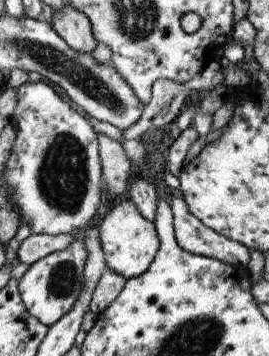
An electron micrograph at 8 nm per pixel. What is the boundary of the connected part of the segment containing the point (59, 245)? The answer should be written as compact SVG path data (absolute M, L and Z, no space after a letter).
M33 234L20 243L20 247L16 251L17 259L30 266L33 262L52 252L70 247L72 239L74 239L72 234L60 234L60 236Z

